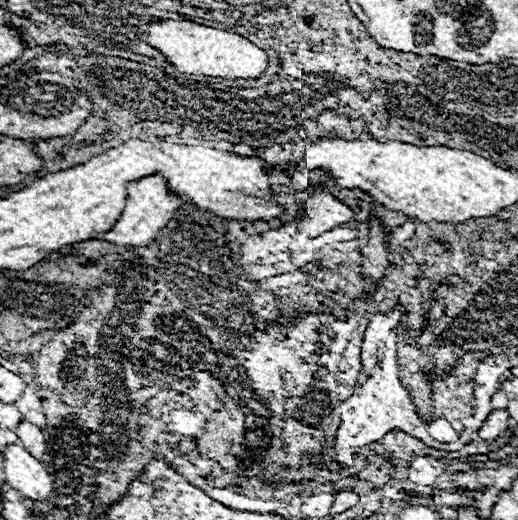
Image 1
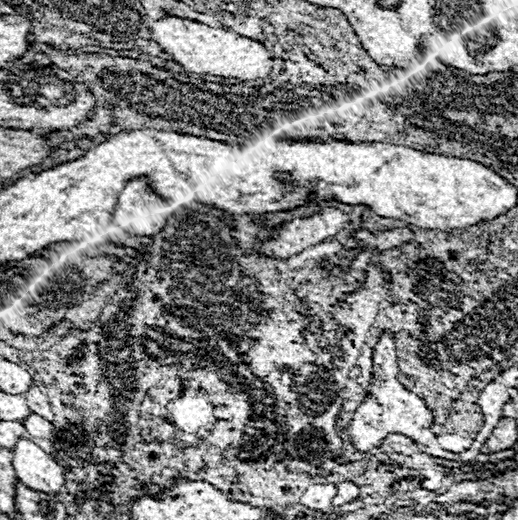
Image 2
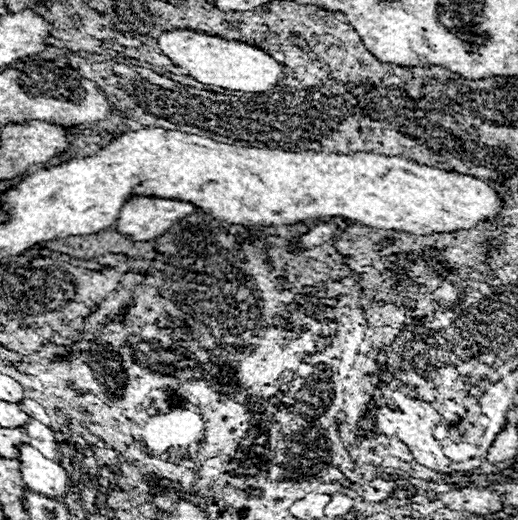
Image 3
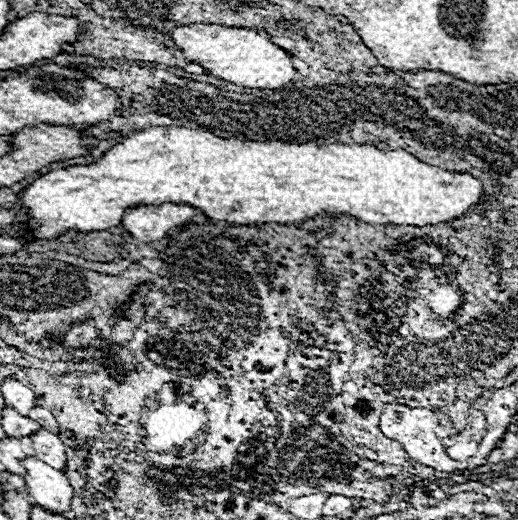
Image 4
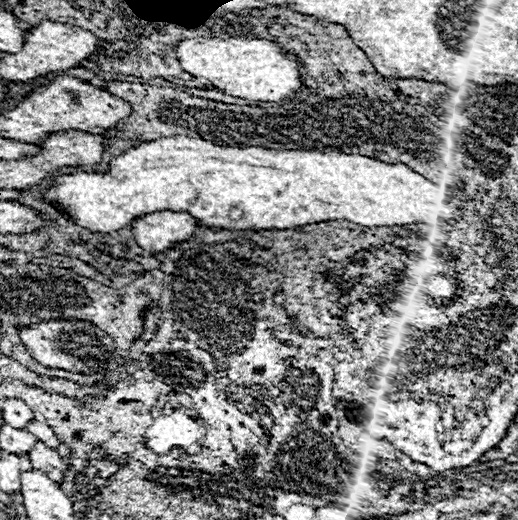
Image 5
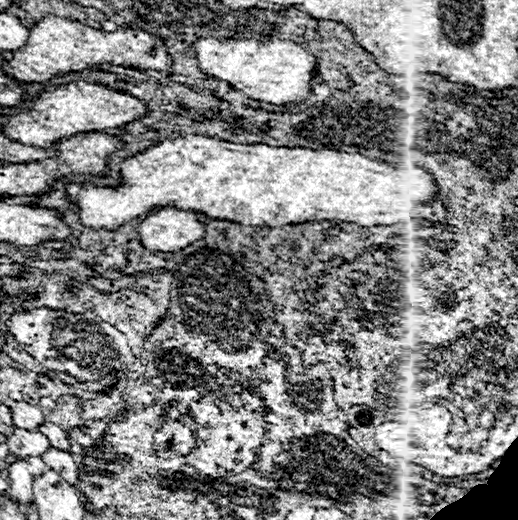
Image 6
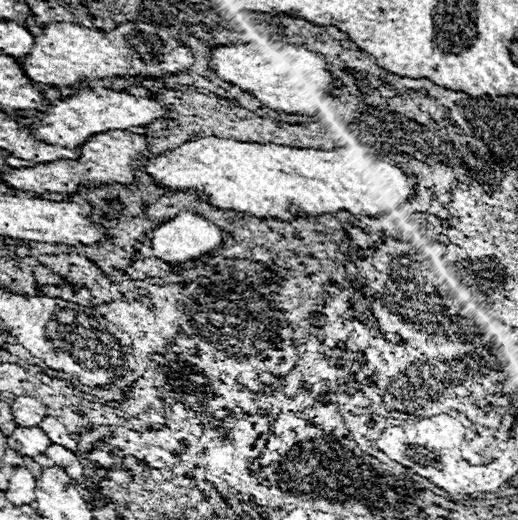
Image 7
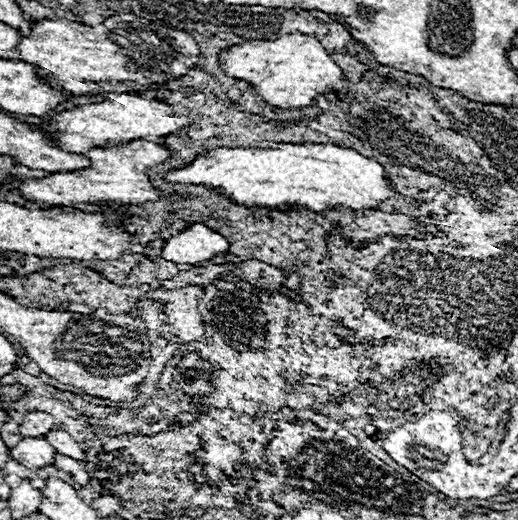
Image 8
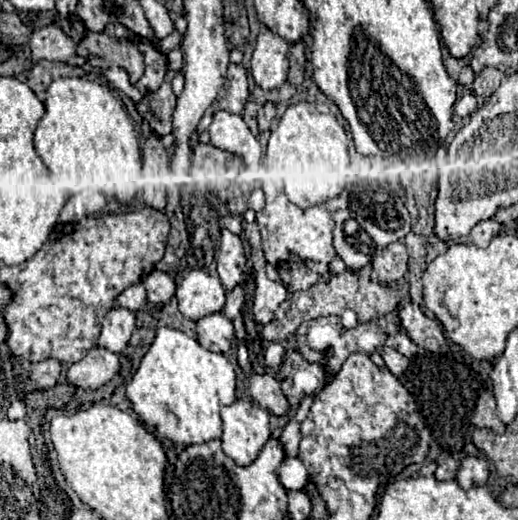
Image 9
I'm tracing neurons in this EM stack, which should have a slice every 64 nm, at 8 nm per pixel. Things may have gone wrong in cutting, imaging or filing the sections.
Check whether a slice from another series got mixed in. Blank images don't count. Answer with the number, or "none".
9

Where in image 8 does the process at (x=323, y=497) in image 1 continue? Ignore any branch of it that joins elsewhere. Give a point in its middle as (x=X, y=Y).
(x=307, y=519)

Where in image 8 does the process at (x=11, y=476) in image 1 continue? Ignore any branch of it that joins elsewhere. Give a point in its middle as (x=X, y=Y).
(x=60, y=502)

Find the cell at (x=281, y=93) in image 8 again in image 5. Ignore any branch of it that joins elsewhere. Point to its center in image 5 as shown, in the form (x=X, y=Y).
(x=248, y=68)

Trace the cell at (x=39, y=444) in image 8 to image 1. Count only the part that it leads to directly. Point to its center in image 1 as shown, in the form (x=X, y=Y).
(x=2, y=414)

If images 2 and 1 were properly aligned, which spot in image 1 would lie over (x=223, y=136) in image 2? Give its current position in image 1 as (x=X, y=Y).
(x=228, y=143)

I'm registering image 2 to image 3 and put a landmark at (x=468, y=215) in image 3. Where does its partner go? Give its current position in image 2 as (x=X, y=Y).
(x=470, y=207)

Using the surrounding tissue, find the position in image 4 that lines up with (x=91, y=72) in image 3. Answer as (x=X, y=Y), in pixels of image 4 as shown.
(x=91, y=71)

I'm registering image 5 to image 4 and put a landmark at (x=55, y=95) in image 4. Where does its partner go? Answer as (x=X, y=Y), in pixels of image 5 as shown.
(x=59, y=102)

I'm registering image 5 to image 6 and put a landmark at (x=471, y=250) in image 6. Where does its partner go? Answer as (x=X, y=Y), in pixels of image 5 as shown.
(x=465, y=247)

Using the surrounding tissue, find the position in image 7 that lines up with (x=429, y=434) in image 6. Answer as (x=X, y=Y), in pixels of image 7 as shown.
(x=440, y=446)

